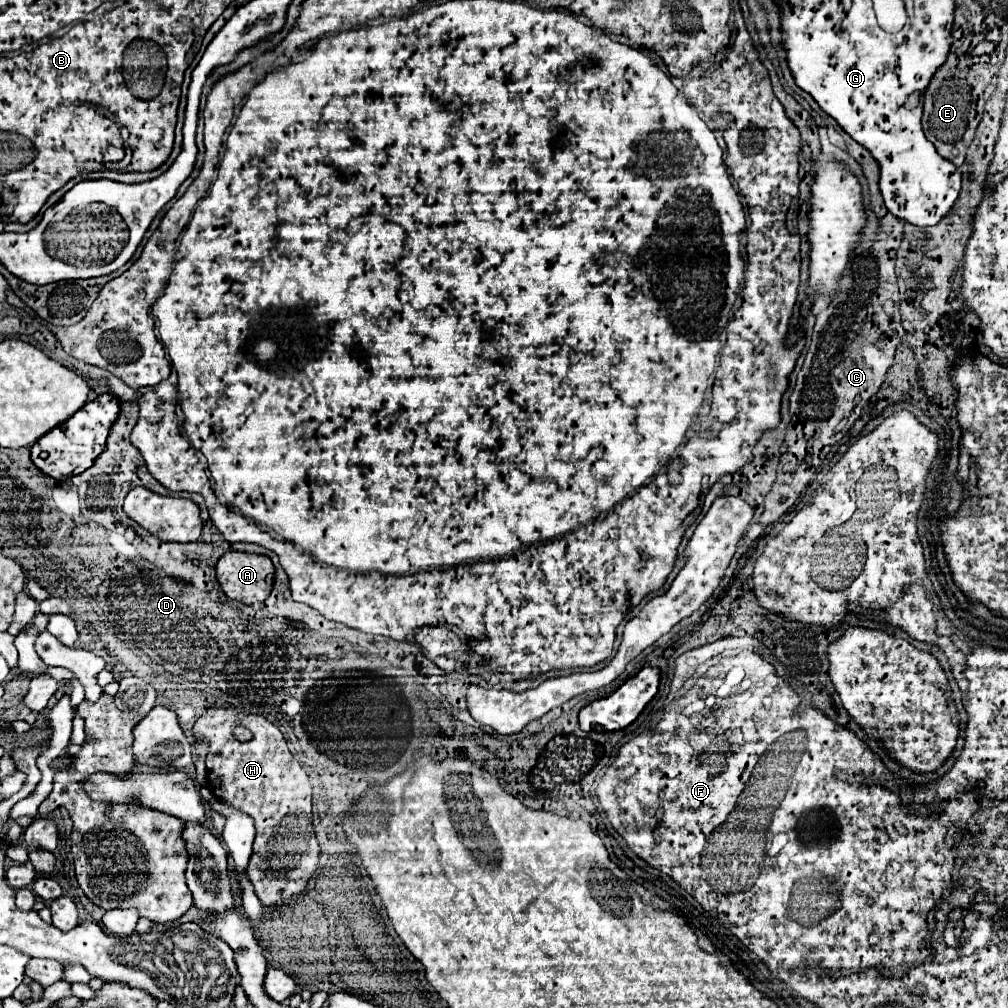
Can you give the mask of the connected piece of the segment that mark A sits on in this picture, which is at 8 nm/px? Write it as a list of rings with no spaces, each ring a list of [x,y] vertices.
[[[226,552],[216,572],[226,596],[244,604],[264,602],[274,584],[274,564],[262,554]]]

